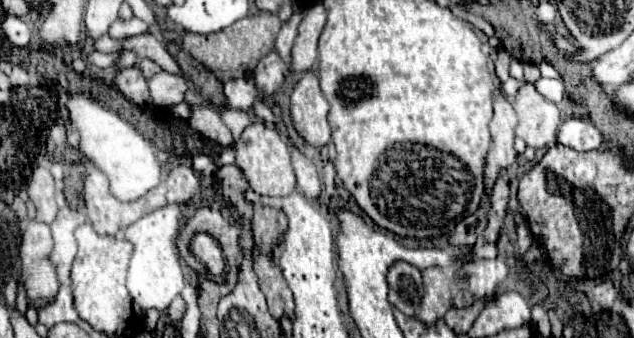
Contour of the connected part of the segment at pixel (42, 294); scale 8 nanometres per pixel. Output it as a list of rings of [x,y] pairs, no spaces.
[[[31,221],[23,233],[23,241],[21,241],[21,267],[19,267],[19,275],[17,275],[17,283],[21,287],[25,287],[25,295],[27,301],[31,303],[31,307],[41,309],[49,303],[53,303],[57,291],[59,291],[59,279],[57,279],[57,267],[51,261],[51,251],[53,251],[53,239],[51,239],[51,231],[49,225],[45,223],[37,223]]]

